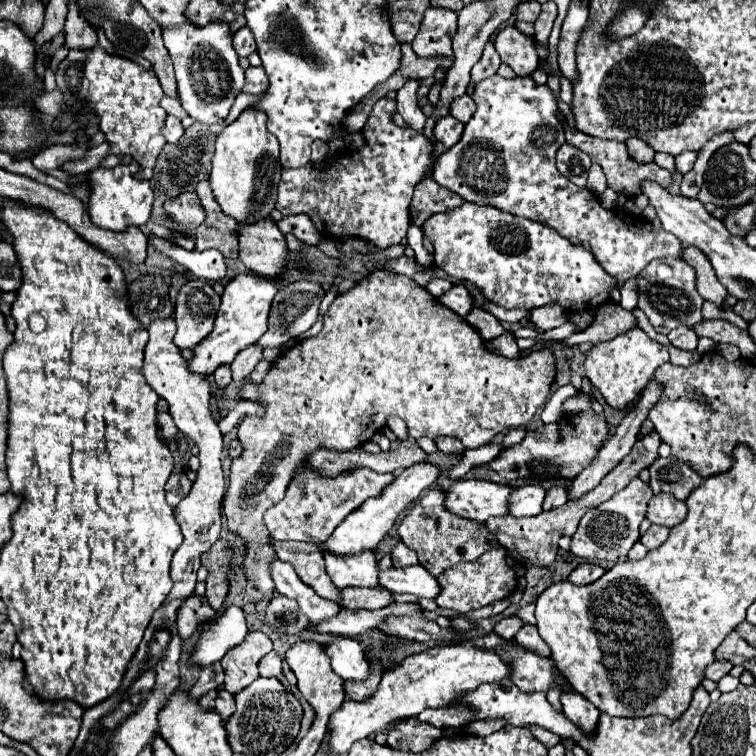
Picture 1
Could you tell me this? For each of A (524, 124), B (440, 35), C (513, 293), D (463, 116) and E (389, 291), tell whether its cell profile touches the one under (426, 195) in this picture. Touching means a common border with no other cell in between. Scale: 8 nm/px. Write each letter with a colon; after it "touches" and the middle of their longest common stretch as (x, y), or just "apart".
A: touches (446, 188)
B: apart
C: touches (442, 212)
D: apart
E: apart

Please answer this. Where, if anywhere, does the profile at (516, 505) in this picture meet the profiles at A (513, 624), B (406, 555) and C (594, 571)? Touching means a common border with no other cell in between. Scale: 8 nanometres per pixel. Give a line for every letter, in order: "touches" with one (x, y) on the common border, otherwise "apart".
A: apart
B: apart
C: apart

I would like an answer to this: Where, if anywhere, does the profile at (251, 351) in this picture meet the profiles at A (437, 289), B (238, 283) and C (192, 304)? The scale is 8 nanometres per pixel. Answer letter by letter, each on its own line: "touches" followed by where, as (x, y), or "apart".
A: apart
B: touches (241, 351)
C: apart

